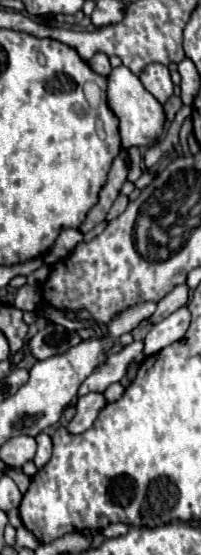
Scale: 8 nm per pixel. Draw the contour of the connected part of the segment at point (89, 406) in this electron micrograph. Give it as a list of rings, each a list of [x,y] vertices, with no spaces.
[[[88,393],[84,397],[78,397],[78,403],[76,403],[76,417],[66,425],[68,433],[84,433],[86,429],[92,427],[94,419],[98,417],[100,409],[106,405],[104,401],[104,395],[102,393]]]

